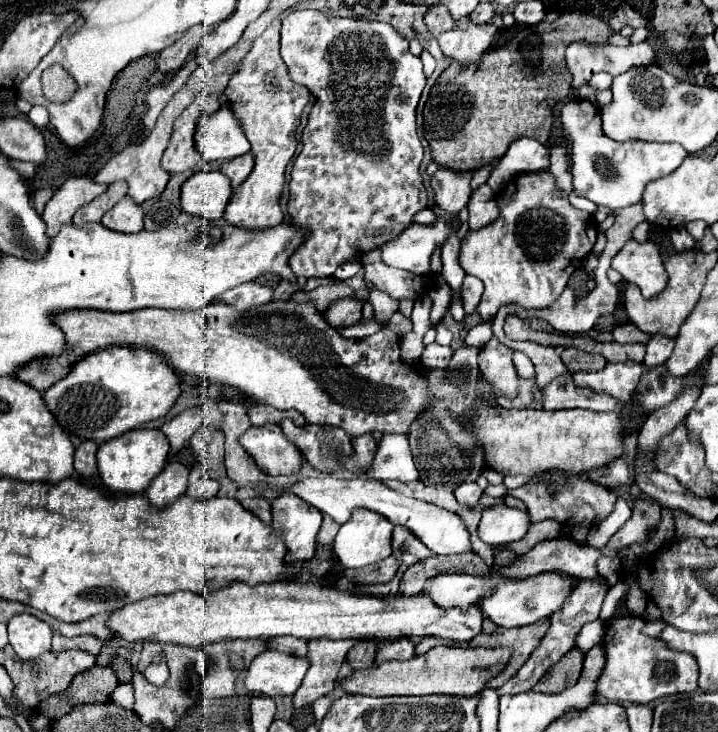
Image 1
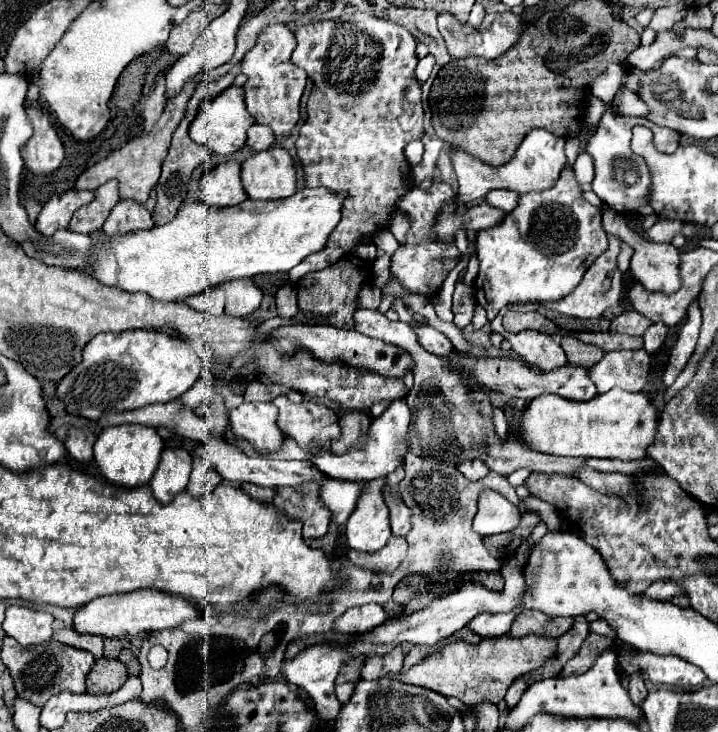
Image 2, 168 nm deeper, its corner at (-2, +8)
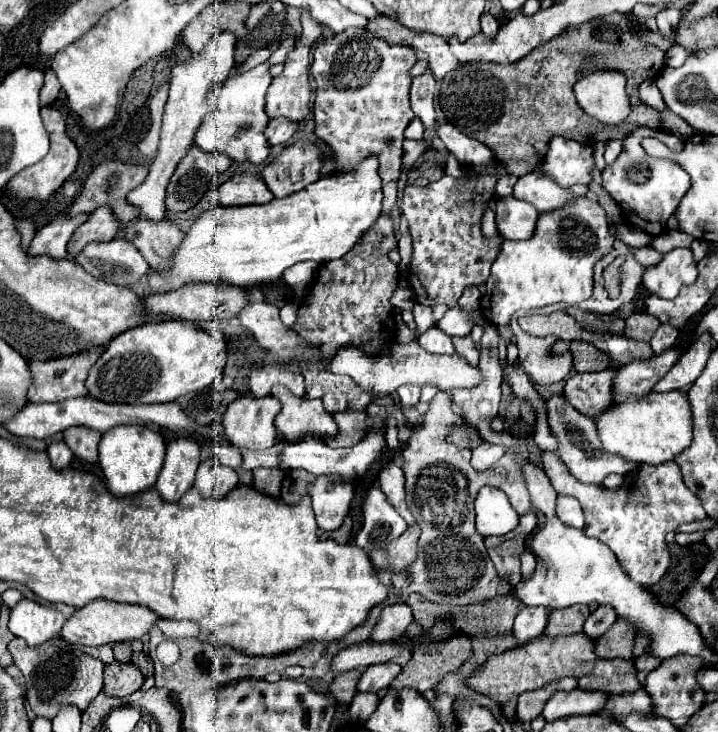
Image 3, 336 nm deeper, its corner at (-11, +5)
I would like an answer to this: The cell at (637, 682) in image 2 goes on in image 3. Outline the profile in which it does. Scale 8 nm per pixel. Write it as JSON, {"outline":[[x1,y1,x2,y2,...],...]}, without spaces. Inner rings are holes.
{"outline":[[644,653,642,657,638,657,638,659,634,661,634,665,636,665,638,681,644,685,644,683,646,683,646,677,648,677,648,673,650,673,650,671,654,671,654,669,660,665,660,661,658,661,656,657,650,657,648,653]]}

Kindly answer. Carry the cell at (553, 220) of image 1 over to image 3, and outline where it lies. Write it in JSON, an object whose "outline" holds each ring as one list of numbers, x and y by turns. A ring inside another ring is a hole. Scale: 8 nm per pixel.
{"outline":[[574,197,572,203,566,203,560,209,552,209,546,213,540,213,536,221,536,231,526,241,502,241,500,253,492,265,490,277,486,281,486,295,482,297,482,315,488,323,496,327,506,327,510,317,520,309,538,309,552,303,568,303,578,305,580,301,588,299,592,295,592,271,594,265,612,251,614,237,608,231,608,223,604,221,604,209,590,201,588,197]]}

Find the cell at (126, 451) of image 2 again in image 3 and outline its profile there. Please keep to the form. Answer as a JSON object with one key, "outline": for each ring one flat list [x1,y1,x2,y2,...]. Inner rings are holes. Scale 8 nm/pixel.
{"outline":[[114,427,100,441,100,465,106,487,114,495,136,495,154,487,166,455,166,443,160,433,148,427]]}

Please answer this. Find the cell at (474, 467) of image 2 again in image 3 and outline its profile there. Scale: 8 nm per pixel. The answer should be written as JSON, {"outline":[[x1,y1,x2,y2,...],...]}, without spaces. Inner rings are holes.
{"outline":[[484,443,472,451,472,467,476,471,488,471,494,463,498,463,504,455,504,447]]}

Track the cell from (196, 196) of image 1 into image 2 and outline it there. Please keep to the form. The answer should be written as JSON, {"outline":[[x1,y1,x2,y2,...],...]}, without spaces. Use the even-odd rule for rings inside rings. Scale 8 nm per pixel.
{"outline":[[221,162,205,174,201,182,201,200,213,206,237,206,249,196,241,184,241,164]]}

